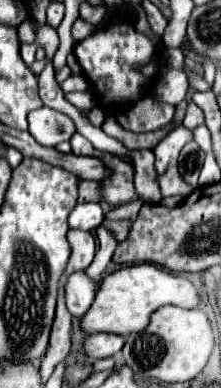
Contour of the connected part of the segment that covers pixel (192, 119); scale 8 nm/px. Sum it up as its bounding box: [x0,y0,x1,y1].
[183,103,205,129]

